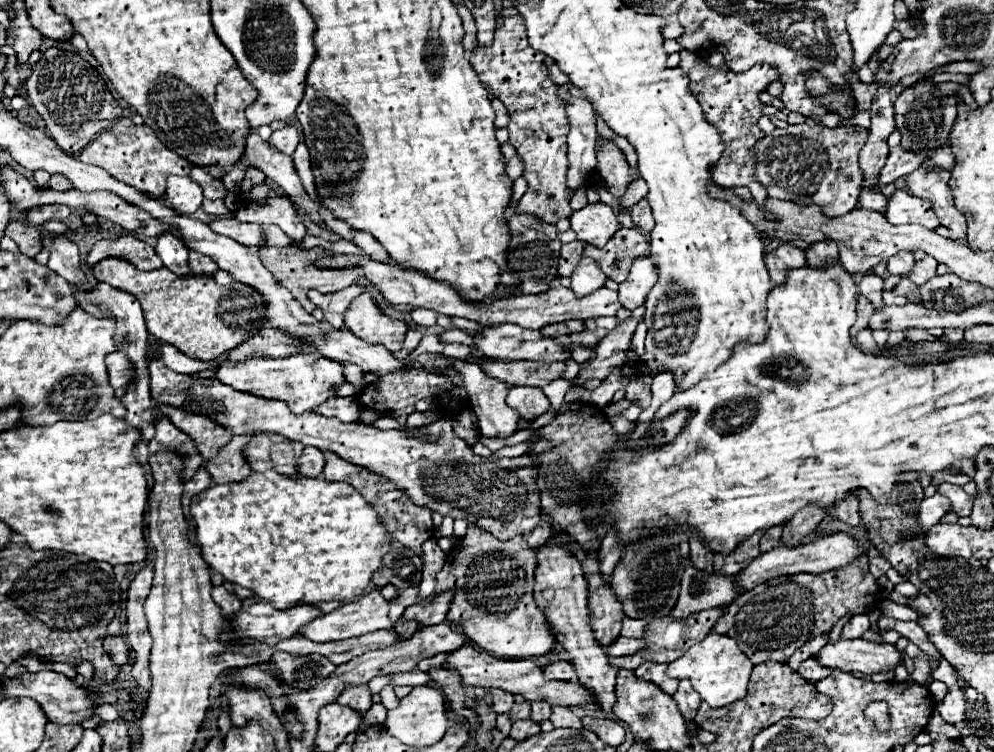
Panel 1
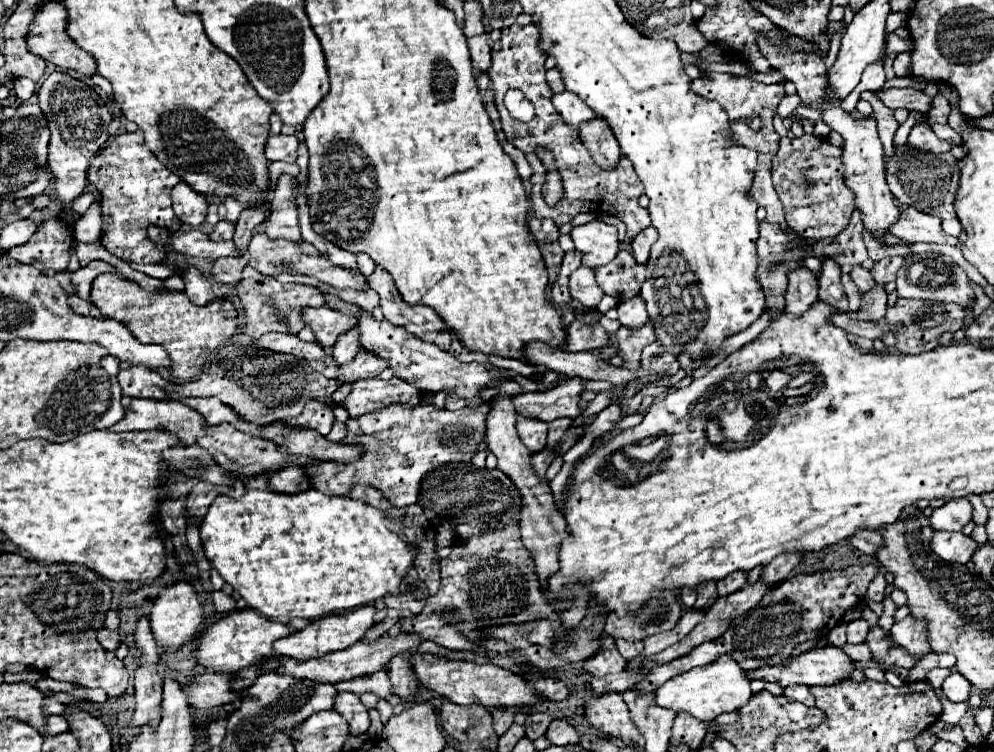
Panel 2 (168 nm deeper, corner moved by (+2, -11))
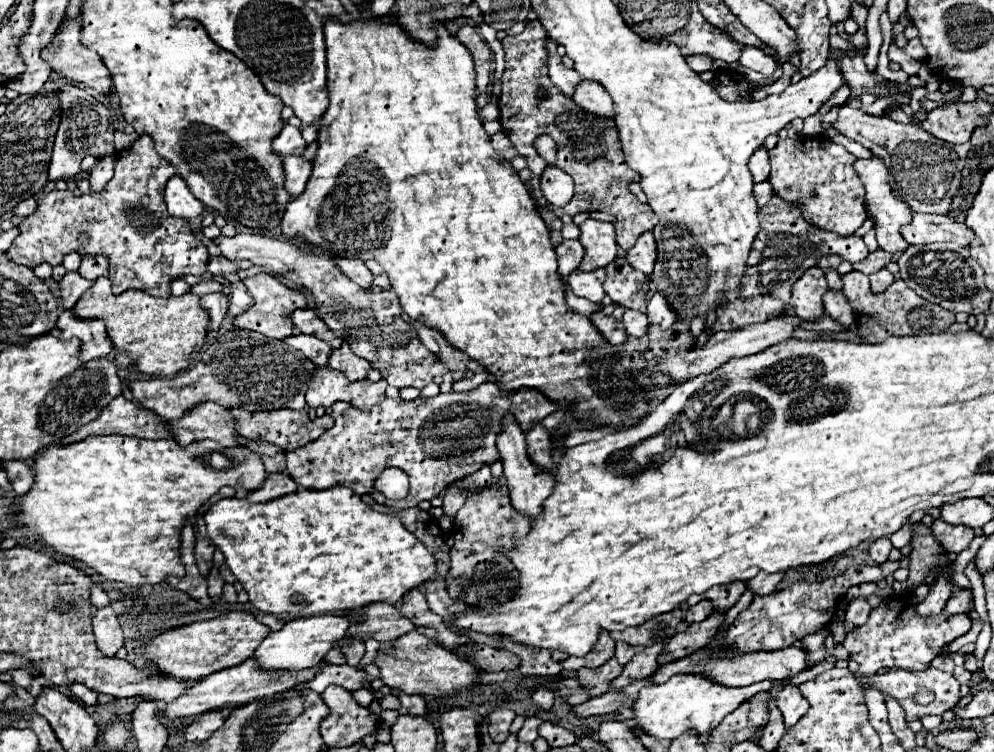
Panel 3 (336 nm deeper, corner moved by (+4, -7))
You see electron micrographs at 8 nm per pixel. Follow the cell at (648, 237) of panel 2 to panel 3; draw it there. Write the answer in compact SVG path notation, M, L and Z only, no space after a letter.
M650 230L644 232L644 234L636 240L636 244L628 250L628 254L626 254L628 262L632 264L632 268L644 272L646 276L652 272L654 256L656 256L656 244L654 244L654 236L652 236Z

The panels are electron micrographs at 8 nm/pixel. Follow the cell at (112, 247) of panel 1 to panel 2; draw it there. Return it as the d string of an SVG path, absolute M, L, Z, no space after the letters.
M90 262L88 266L72 272L70 276L70 282L74 286L74 294L80 296L80 298L88 298L90 296L90 288L92 288L92 280L98 276L98 274L104 274L104 272L114 272L116 268L112 268L110 264L106 262Z

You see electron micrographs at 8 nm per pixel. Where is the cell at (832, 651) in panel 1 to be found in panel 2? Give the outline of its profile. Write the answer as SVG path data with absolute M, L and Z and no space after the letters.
M826 646L826 648L814 648L808 650L796 658L788 658L784 664L764 664L752 672L746 672L750 680L764 680L764 682L778 682L784 688L792 684L804 684L804 686L830 686L840 682L842 678L850 676L854 670L854 660L850 660L840 648L836 646Z

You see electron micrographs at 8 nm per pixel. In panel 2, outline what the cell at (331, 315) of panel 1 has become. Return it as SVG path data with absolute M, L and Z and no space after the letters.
M328 306L304 308L302 316L304 316L304 324L314 330L316 342L322 348L332 348L340 334L344 334L344 332L352 330L352 326L356 326L354 316L334 312Z

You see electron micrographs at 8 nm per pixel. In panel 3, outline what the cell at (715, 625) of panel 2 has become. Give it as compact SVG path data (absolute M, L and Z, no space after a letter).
M712 610L712 614L706 620L698 622L698 624L690 624L684 632L674 634L666 642L664 650L658 654L658 664L664 666L664 664L670 664L670 662L676 662L676 660L686 658L692 652L704 648L708 644L708 640L718 634L724 618L726 618L724 612Z

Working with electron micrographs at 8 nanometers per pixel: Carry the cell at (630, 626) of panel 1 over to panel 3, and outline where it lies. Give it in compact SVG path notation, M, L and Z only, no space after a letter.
M616 642L616 660L624 666L626 662L630 662L632 660L632 656L638 652L640 648L638 646L630 646L630 644L626 644L626 642Z

